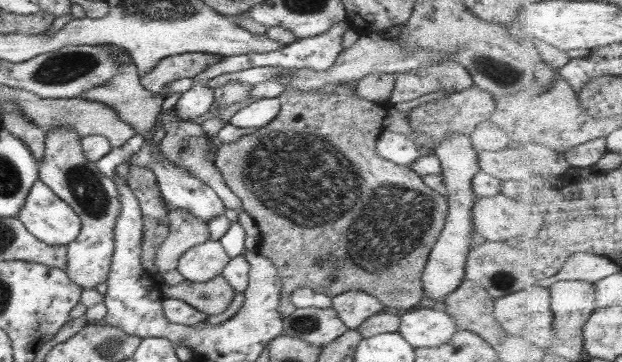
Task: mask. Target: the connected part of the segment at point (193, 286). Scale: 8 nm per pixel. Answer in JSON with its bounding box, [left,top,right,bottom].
[160,275,236,316]

